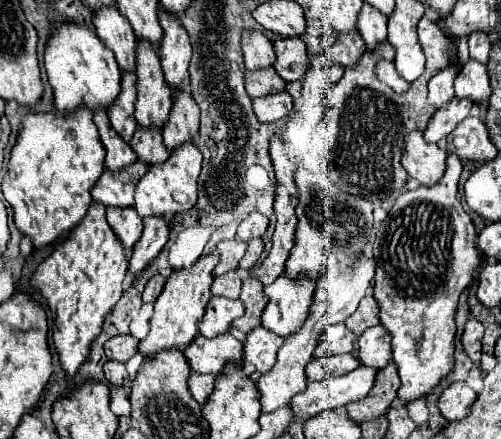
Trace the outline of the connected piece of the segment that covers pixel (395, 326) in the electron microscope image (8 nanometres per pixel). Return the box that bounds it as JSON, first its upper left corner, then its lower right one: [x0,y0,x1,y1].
[373,156,483,402]

